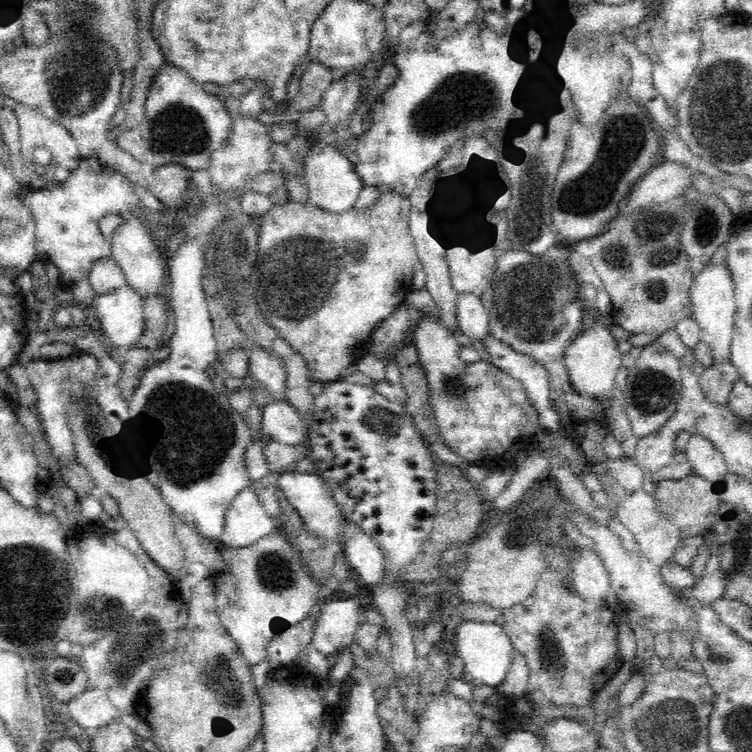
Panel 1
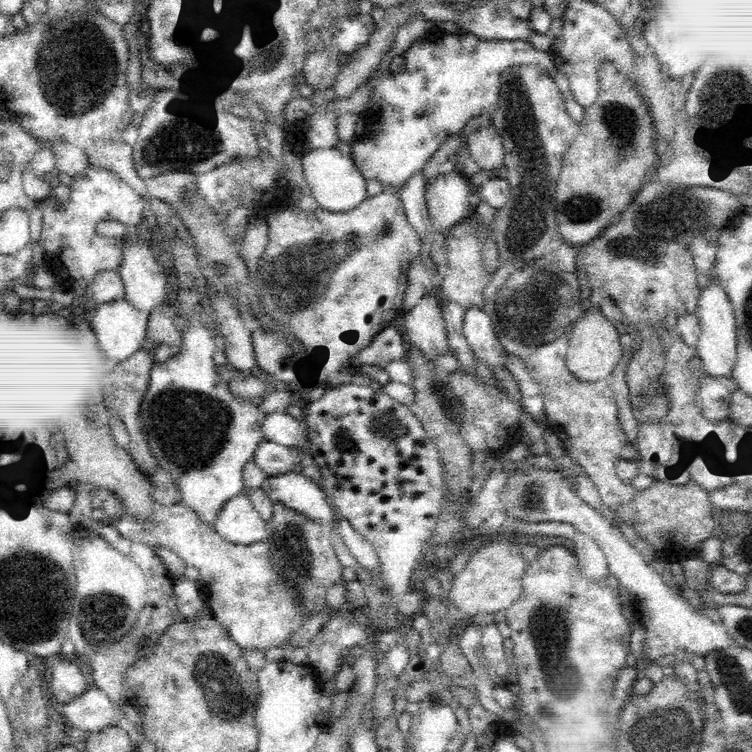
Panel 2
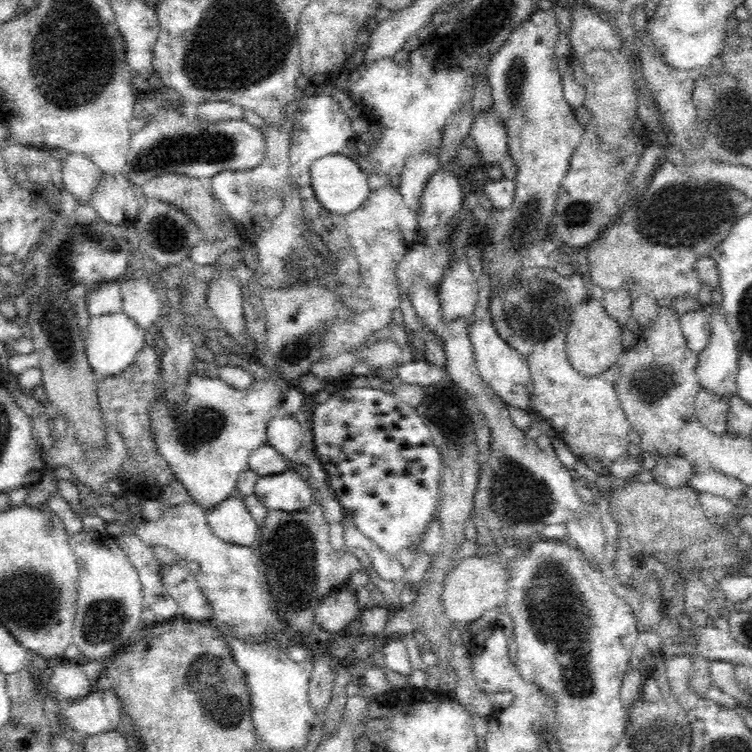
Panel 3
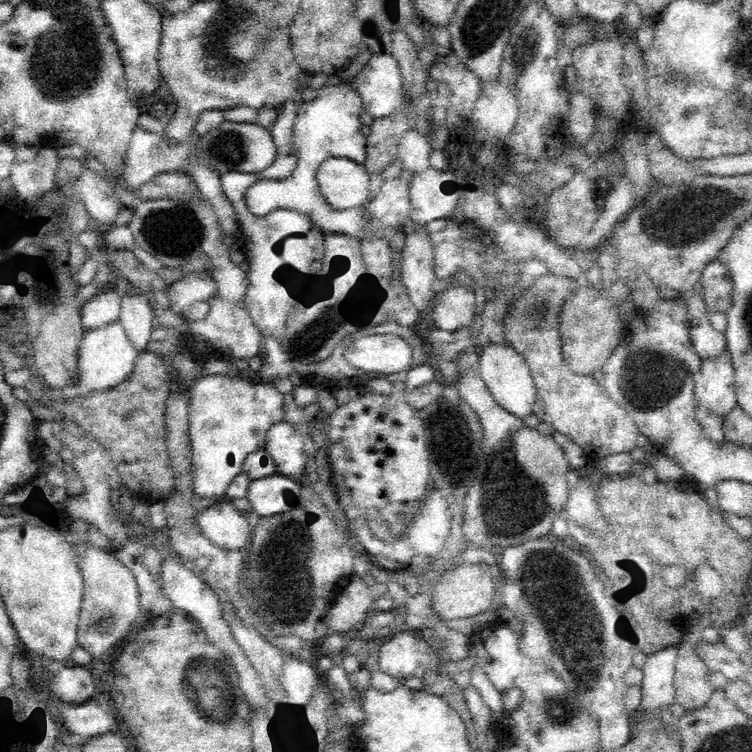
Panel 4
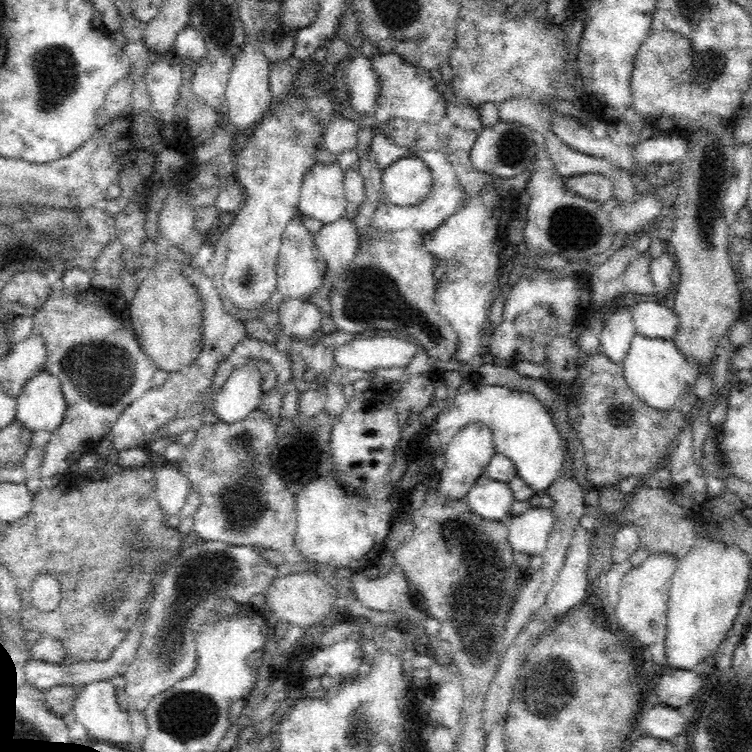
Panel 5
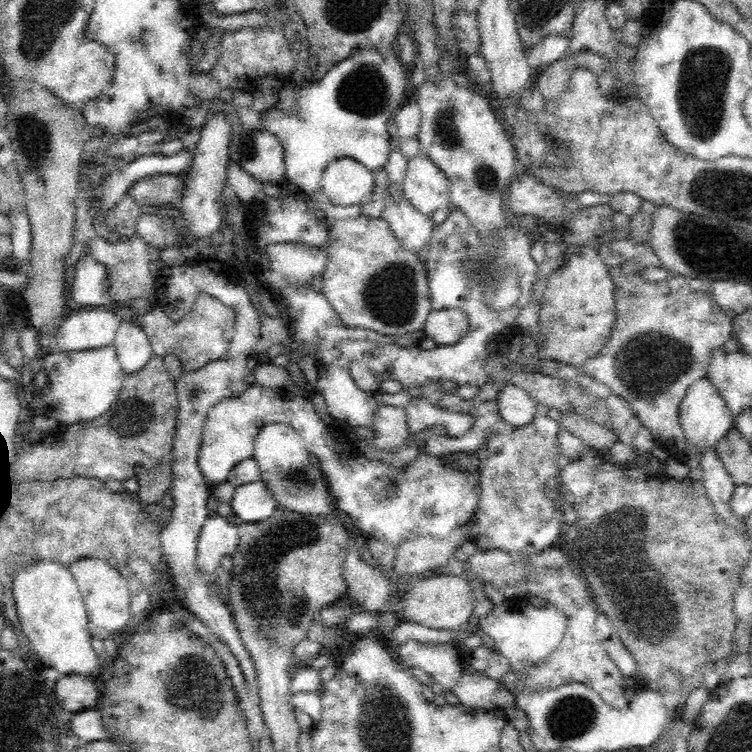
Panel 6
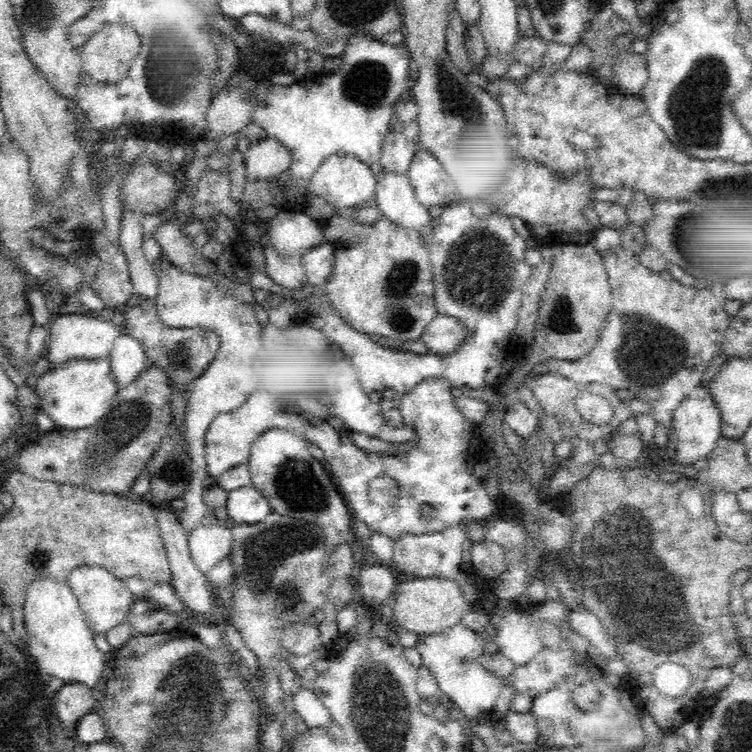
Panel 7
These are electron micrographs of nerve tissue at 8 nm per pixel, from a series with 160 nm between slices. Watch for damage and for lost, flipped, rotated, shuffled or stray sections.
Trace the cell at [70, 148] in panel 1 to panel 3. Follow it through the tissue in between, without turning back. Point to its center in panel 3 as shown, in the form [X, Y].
[81, 178]

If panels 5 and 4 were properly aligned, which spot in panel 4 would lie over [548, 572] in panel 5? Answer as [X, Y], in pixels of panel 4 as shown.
[203, 572]

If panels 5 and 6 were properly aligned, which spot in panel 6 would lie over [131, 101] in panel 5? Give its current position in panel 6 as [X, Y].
[620, 101]

